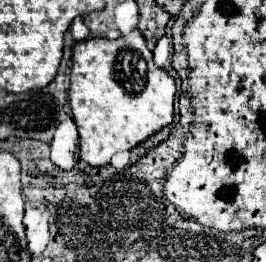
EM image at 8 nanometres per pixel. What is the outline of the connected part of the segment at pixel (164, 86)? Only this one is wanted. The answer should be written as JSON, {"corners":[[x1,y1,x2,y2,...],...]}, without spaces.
{"corners":[[133,31,129,33,127,37,119,37,115,41,109,41,109,39,91,39,91,41,79,41,73,49,73,67,71,67,71,85,69,85,69,103,71,103,71,109,73,109,73,121,79,129,79,151,81,151,81,159,85,163,89,163,91,167,103,167,109,163,109,159,113,157,113,153,117,151,131,151,135,149,137,145,141,145,143,141,147,141,151,135,155,135,157,131,161,131,163,127,171,125,173,123,173,97,175,97,175,81,159,67,155,67,153,63,153,53,149,51,145,39,141,37,139,31]]}

